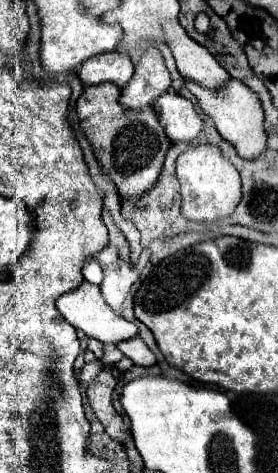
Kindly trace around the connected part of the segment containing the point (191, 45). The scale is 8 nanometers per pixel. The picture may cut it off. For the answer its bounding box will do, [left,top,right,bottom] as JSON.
[166,20,230,90]

